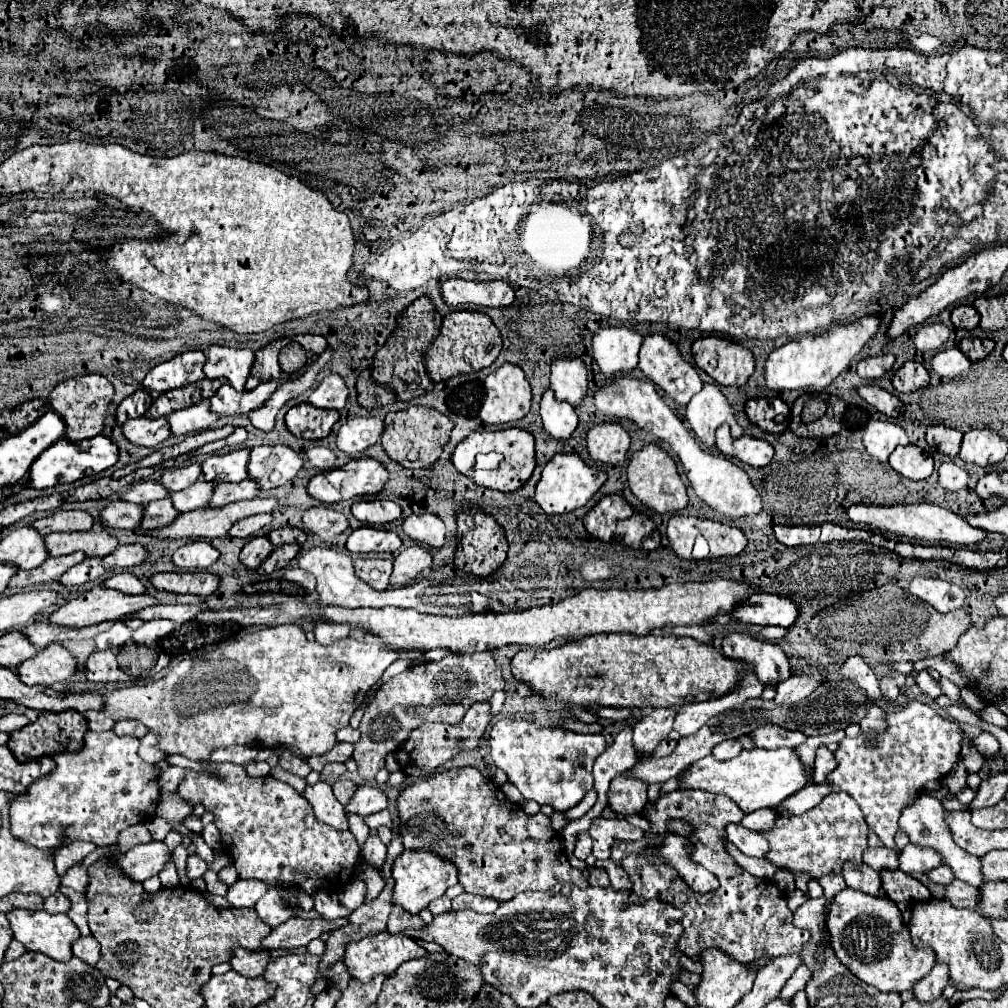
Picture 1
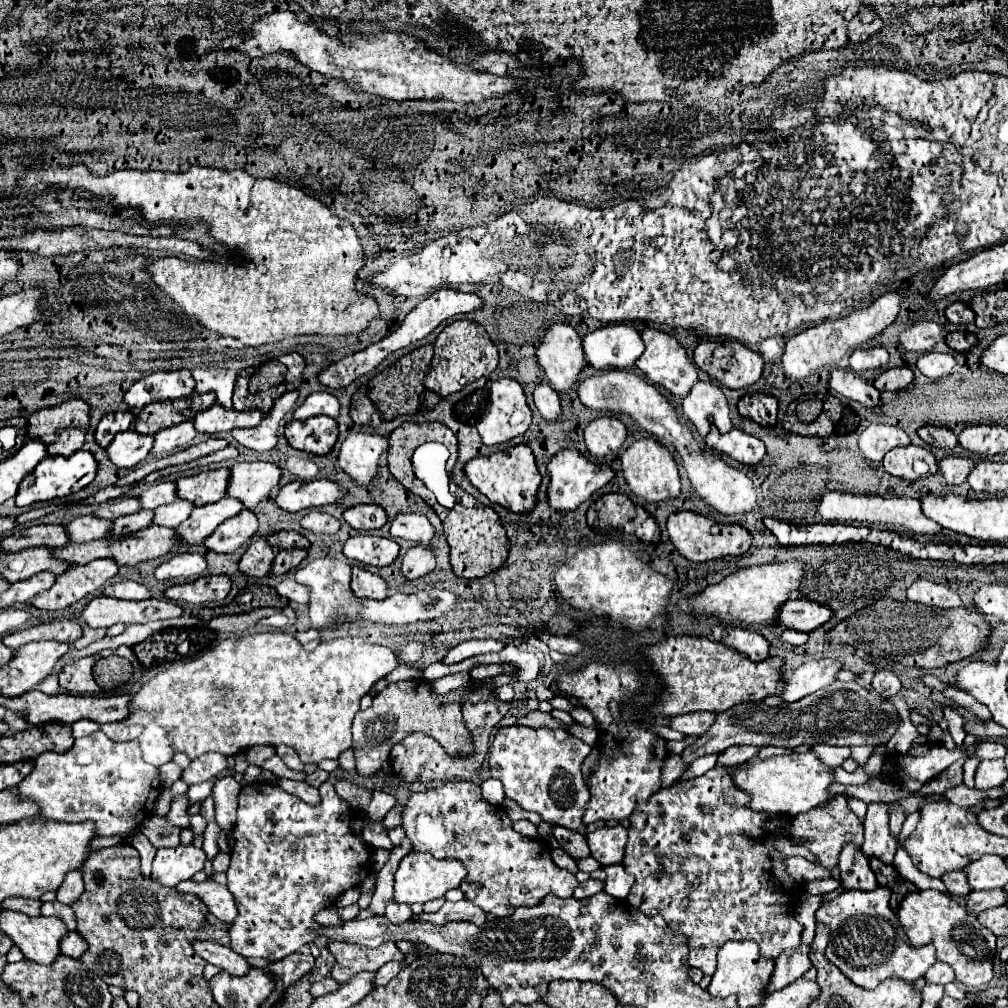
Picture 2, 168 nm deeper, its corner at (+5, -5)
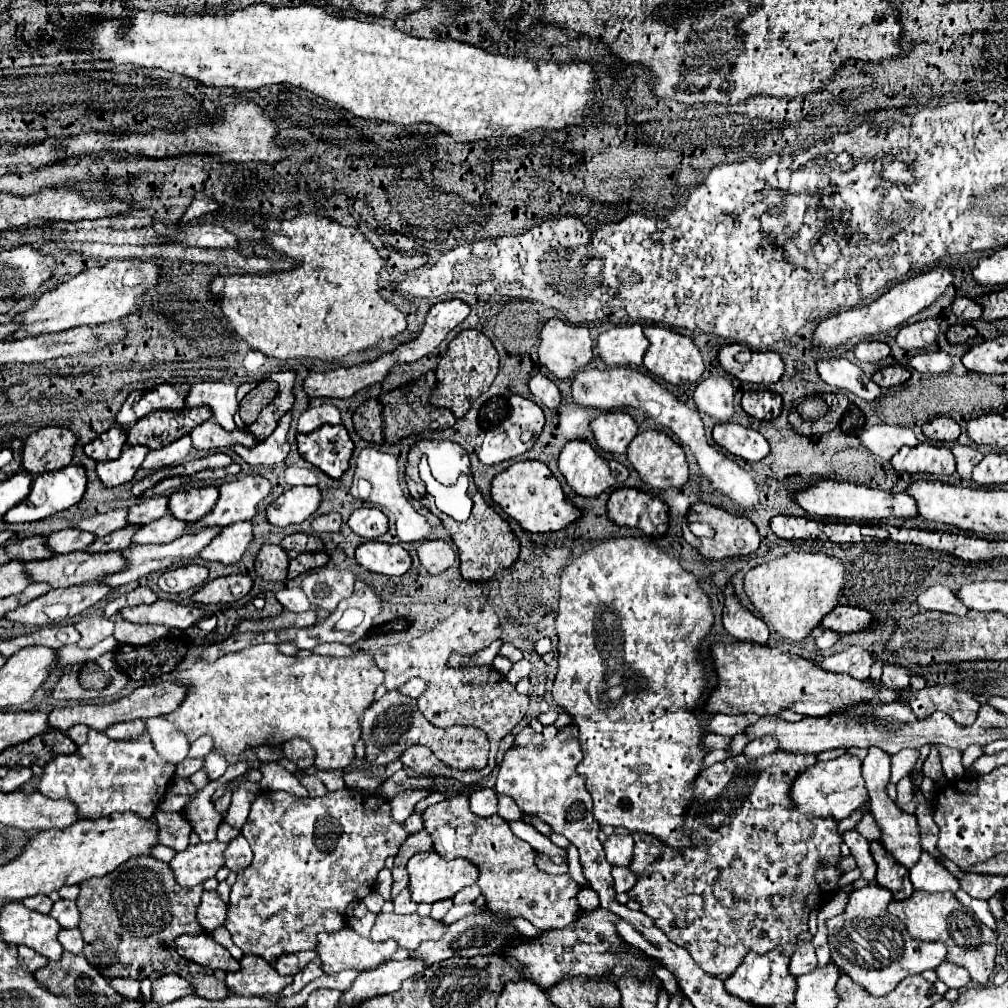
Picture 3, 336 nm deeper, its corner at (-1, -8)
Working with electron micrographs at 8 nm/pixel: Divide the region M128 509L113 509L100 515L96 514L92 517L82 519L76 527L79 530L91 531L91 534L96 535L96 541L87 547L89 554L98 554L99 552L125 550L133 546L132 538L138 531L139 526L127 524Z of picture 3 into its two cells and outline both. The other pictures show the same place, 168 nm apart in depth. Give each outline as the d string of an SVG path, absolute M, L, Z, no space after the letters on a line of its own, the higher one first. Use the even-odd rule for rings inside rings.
M113 509L100 515L82 519L76 527L79 530L91 531L97 538L105 537L112 531L122 530L127 525L128 509Z
M127 524L122 530L112 531L112 533L102 538L96 538L96 541L87 547L89 554L98 554L99 552L125 550L133 546L132 538L138 531L139 526Z

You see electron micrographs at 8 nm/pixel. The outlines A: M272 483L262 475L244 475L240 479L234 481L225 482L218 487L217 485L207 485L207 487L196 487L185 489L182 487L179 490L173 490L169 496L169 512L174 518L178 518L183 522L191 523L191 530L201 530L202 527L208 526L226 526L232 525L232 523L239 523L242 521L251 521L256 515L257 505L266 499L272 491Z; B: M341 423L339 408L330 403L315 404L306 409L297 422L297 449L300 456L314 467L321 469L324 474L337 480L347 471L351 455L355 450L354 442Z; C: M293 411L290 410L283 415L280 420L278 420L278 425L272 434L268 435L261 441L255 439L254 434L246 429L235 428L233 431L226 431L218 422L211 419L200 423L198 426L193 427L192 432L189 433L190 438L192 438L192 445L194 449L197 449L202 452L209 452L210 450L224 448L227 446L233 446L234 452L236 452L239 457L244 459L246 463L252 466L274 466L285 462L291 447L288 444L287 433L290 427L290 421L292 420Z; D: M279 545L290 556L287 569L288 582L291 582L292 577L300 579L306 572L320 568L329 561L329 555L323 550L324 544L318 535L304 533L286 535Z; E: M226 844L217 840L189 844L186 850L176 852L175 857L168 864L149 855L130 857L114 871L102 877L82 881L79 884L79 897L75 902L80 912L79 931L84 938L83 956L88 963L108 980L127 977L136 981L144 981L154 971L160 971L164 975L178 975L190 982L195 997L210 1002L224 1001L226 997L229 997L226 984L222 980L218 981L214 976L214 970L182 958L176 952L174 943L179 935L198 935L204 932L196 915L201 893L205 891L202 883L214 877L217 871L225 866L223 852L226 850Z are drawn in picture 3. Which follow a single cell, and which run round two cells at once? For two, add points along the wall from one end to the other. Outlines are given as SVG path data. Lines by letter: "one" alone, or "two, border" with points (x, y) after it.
A: two, border (219, 487), (217, 499), (213, 506), (205, 515), (191, 524)
B: two, border (341, 424), (332, 425), (325, 422), (308, 433), (298, 434)
C: two, border (260, 441), (251, 447), (244, 447), (239, 443), (233, 446)
D: two, border (322, 550), (300, 552), (290, 557)
E: two, border (168, 864), (174, 880), (180, 886), (191, 887), (201, 884)

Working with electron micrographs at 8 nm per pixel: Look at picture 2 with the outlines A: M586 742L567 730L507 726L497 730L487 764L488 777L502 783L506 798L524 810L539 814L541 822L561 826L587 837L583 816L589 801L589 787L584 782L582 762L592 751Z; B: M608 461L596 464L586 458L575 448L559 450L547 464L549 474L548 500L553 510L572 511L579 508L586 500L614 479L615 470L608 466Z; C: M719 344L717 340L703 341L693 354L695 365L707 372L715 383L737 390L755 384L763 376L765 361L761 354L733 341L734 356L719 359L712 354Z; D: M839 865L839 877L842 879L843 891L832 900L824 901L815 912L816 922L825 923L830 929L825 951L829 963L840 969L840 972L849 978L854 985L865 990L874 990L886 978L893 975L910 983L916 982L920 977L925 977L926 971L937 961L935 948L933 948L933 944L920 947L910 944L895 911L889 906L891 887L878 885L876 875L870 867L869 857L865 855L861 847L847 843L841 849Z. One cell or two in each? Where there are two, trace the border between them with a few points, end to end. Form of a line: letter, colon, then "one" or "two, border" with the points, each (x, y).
A: one
B: one
C: one
D: two, border (879, 885), (868, 890), (843, 890)

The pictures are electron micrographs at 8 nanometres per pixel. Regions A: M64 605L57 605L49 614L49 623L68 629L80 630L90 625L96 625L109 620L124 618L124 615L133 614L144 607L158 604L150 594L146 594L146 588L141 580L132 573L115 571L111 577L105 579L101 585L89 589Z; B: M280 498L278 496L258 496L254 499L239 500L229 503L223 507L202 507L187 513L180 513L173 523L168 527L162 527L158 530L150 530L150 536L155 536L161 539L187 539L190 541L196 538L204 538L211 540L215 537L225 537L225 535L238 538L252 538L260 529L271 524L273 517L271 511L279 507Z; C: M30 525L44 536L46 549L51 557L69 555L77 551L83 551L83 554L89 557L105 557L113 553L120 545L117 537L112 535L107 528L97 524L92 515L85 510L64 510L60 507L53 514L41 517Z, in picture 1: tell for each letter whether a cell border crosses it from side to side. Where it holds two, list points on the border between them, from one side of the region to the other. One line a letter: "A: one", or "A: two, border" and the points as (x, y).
A: two, border (101, 584), (106, 588), (130, 594), (145, 593)
B: two, border (270, 514), (268, 512), (260, 512), (245, 516), (228, 531), (228, 534)
C: two, border (97, 524), (86, 530), (54, 531), (44, 536)

